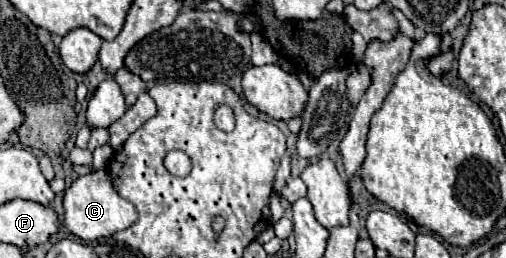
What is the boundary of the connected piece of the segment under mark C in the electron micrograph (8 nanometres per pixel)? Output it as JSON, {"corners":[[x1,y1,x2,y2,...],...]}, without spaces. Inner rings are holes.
{"corners":[[106,170,88,172,78,176,70,188,64,192,64,228,84,242,94,242,98,238,110,238,118,230,126,230,136,222,136,208,124,200,114,188]]}

